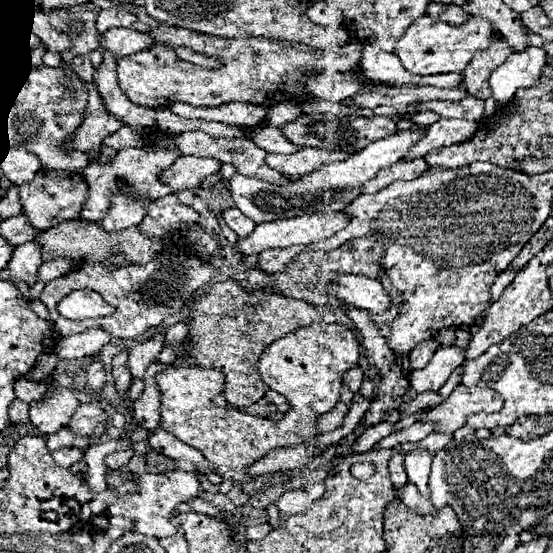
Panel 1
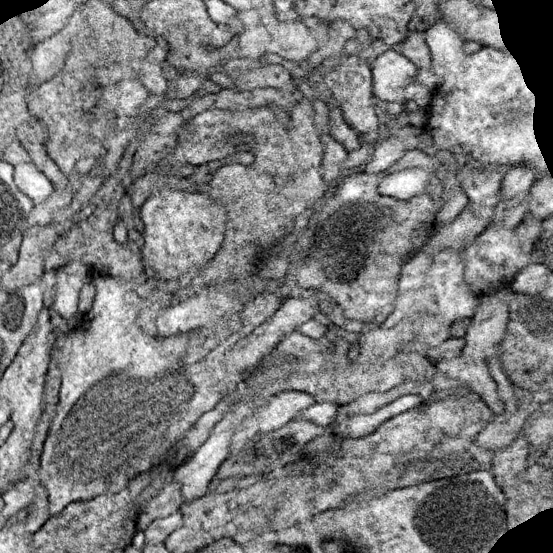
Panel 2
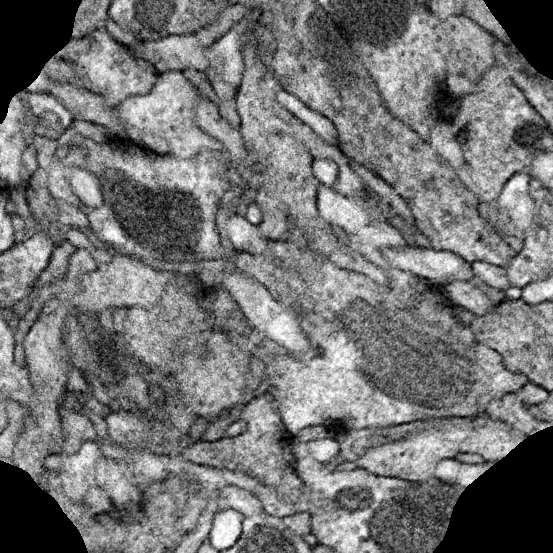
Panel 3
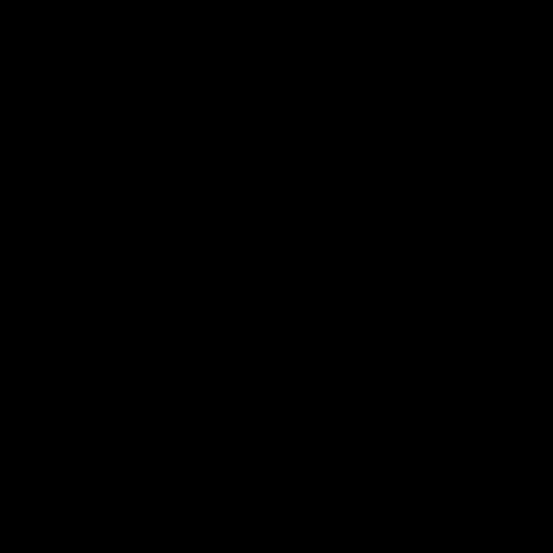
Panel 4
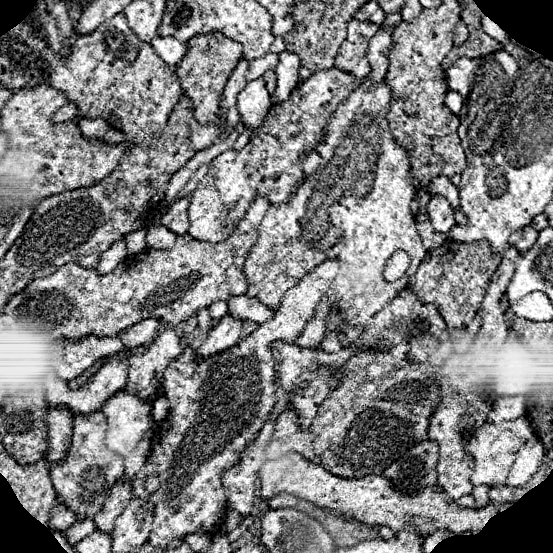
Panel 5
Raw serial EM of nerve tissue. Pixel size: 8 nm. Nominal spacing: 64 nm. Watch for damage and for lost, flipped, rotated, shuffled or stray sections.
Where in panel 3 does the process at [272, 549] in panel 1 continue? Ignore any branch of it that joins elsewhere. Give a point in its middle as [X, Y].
[138, 534]

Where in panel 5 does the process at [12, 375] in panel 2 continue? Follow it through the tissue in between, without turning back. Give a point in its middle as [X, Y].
[418, 118]

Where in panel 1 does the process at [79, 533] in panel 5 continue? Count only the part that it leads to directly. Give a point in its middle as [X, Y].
[17, 231]

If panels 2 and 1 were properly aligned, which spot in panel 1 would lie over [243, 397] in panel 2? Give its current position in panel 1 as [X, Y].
[330, 190]

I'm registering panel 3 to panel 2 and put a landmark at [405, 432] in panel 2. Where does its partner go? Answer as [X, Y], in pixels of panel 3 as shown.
[313, 88]

